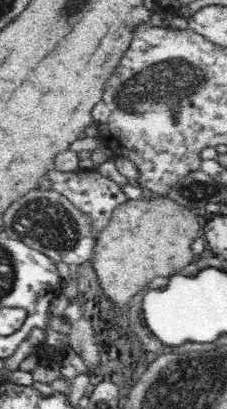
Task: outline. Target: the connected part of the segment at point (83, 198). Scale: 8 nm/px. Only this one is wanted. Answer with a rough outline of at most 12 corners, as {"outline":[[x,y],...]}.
{"outline":[[94,169],[51,171],[45,189],[93,218],[95,233],[127,201]]}

